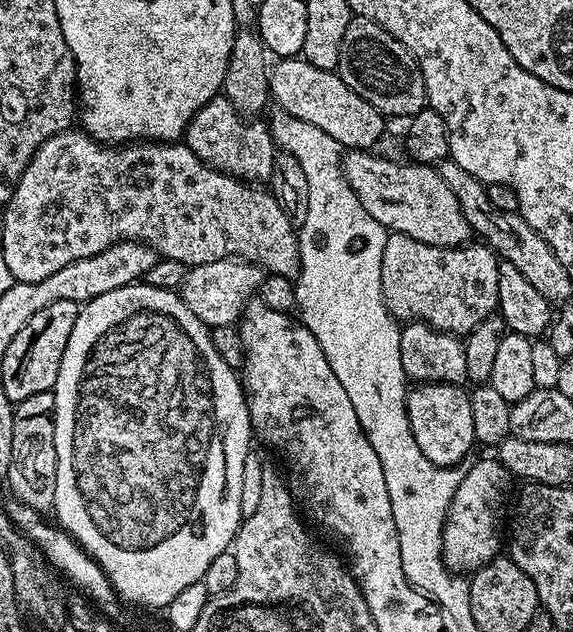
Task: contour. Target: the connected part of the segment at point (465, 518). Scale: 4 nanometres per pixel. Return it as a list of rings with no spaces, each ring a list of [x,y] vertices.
[[[494,457],[483,458],[466,467],[461,484],[443,521],[443,562],[452,572],[474,572],[500,553],[499,525],[504,525],[503,497],[507,494],[509,475]]]

